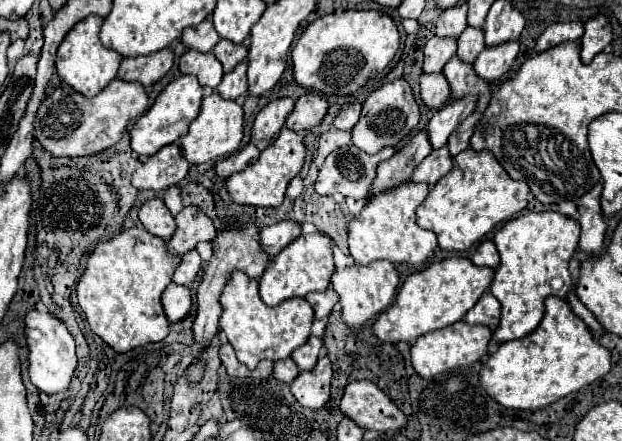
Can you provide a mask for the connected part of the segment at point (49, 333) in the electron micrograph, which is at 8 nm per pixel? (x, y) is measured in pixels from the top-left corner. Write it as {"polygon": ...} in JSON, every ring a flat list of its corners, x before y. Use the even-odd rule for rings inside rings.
{"polygon":[[31,310,25,316,25,334,29,344,29,376,31,382,37,386,37,390,45,394,69,390,77,368,77,354,75,354,75,340,69,334,67,326,49,312,45,314,39,310]]}

